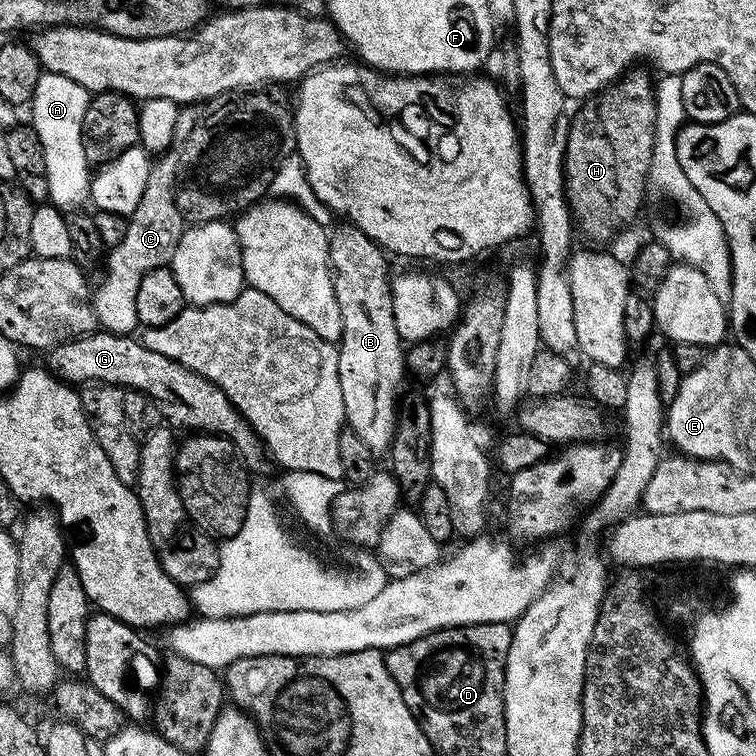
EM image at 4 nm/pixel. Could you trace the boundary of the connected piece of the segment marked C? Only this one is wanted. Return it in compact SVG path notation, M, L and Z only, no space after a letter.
M165 151L152 160L142 202L138 202L131 216L127 217L126 238L122 238L122 242L118 242L118 246L107 253L108 269L105 270L100 285L95 285L92 293L96 323L103 331L119 336L135 333L138 328L138 285L150 270L172 263L174 250L186 227L185 218L176 205L177 171L178 156L175 151Z

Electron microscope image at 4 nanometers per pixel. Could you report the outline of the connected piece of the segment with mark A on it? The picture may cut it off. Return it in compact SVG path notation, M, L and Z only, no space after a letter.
M47 71L41 73L35 86L30 124L42 142L49 201L61 210L79 209L91 197L92 166L86 162L82 147L82 119L91 97L91 93L74 80Z

